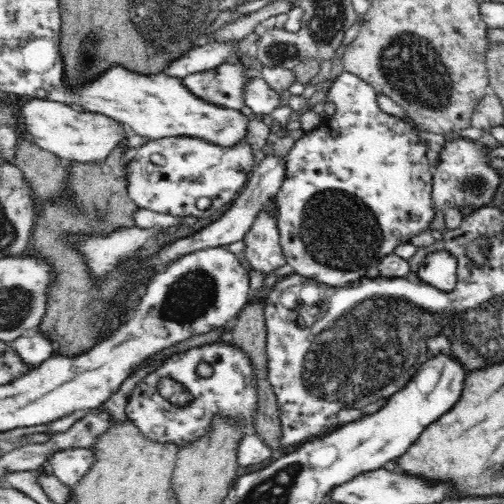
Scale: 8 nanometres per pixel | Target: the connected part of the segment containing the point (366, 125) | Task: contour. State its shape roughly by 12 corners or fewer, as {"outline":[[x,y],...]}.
{"outline":[[342,71],[274,198],[338,287],[435,216],[428,142]]}

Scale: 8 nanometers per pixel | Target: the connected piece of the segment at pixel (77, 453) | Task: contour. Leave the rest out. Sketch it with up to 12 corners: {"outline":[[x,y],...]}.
{"outline":[[94,449],[54,452],[46,465],[73,488],[94,462]]}

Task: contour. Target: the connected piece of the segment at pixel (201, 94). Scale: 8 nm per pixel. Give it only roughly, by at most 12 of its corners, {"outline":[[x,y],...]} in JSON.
{"outline":[[236,60],[189,74],[184,87],[204,102],[234,111],[248,78]]}

